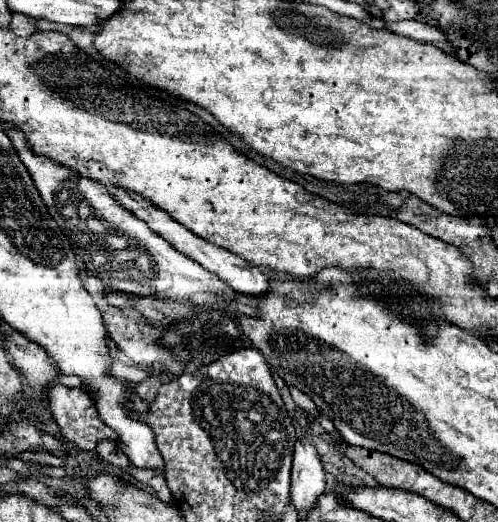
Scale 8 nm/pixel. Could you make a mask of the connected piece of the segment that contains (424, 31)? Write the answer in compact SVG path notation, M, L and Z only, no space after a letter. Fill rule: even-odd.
M417 20L385 22L385 28L387 28L389 32L395 32L395 34L401 34L401 36L419 40L419 42L439 42L439 40L445 40L443 32L437 32L437 28L427 26L427 24L423 24L423 22L417 22Z

